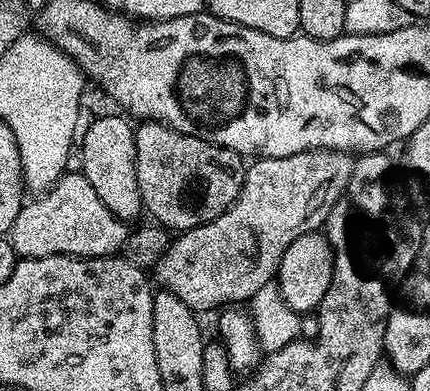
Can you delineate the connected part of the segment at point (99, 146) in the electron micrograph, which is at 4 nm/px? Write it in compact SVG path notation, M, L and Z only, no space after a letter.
M122 113L119 114L103 114L88 124L87 131L82 131L83 166L81 166L81 173L85 176L85 180L89 180L89 184L93 184L97 196L101 196L105 208L109 208L111 214L116 214L124 220L132 220L131 218L144 213L141 188L137 188L135 126L127 123L128 119Z

